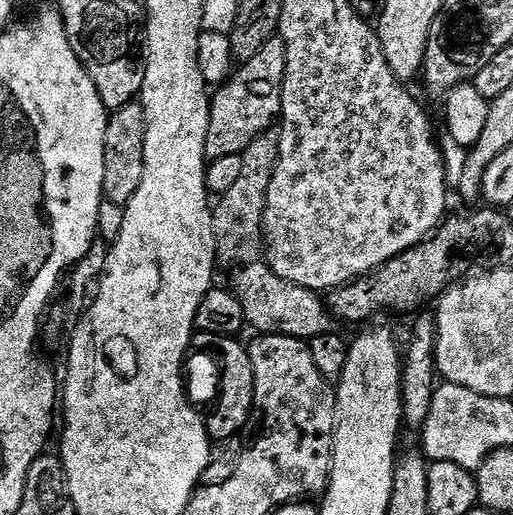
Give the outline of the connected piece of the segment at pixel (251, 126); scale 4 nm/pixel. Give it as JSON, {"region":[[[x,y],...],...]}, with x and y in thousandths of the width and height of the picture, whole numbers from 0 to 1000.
{"region":[[[540,70],[511,85],[503,109],[474,122],[466,134],[411,184],[409,249],[402,256],[398,282],[400,309],[474,299],[499,266],[548,227],[546,196],[558,148],[558,93],[552,78]]]}

